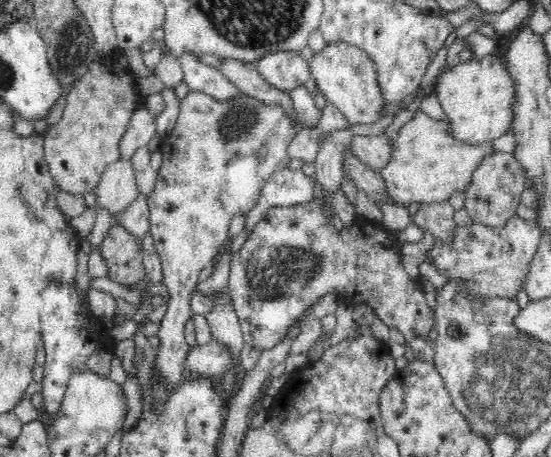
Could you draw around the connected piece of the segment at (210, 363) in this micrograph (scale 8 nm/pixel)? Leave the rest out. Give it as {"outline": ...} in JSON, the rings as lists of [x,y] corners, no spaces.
{"outline":[[[211,341],[206,345],[191,347],[183,363],[184,374],[191,378],[212,378],[218,375],[229,361],[229,350]]]}

